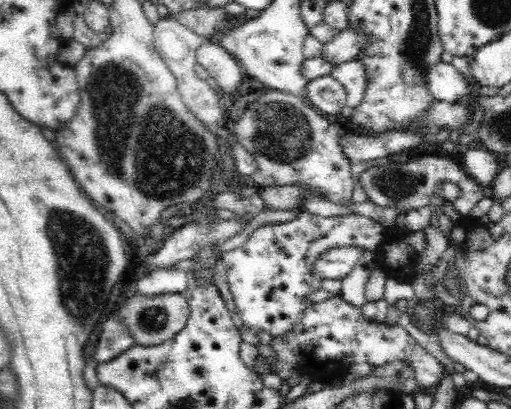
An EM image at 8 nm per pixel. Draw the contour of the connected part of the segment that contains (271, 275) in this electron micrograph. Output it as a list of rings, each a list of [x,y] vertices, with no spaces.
[[[302,209],[291,221],[259,226],[241,247],[223,253],[221,258],[222,266],[227,269],[230,290],[242,323],[256,332],[258,329],[269,331],[272,337],[279,337],[281,333],[289,331],[297,321],[297,317],[301,315],[301,311],[309,307],[303,297],[307,297],[307,293],[321,287],[322,279],[313,276],[313,261],[329,247],[345,247],[345,245],[357,245],[368,249],[377,247],[383,237],[381,233],[383,233],[383,225],[369,217],[349,213],[325,218],[311,214],[305,209]]]

